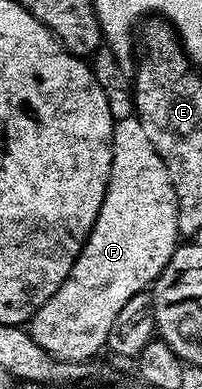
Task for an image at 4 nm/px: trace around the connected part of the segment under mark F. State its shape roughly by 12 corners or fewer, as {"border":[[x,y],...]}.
{"border":[[138,118],[113,123],[99,216],[27,326],[59,360],[106,349],[178,245]]}

